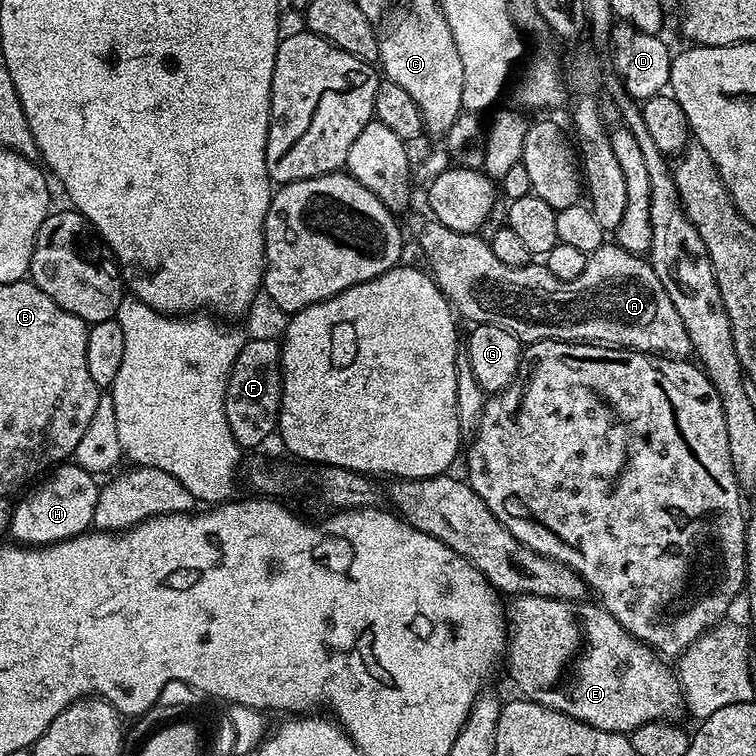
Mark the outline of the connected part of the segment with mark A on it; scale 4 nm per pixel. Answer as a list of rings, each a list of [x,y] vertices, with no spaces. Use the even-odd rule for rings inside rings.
[[[429,222],[429,224],[418,233],[420,245],[428,259],[426,265],[427,271],[440,287],[441,292],[443,292],[445,298],[448,299],[453,309],[455,309],[461,317],[464,315],[466,319],[472,320],[471,323],[473,325],[489,324],[490,326],[498,326],[502,330],[514,334],[516,339],[523,342],[525,345],[536,344],[539,340],[567,340],[569,342],[602,344],[614,348],[630,348],[633,352],[650,352],[658,356],[671,356],[673,358],[688,358],[693,355],[690,337],[686,332],[682,319],[675,312],[674,303],[672,303],[667,296],[662,282],[659,281],[652,265],[649,264],[649,261],[645,259],[644,256],[635,256],[633,252],[628,252],[615,242],[605,242],[598,250],[591,252],[586,262],[586,270],[582,270],[582,274],[578,274],[578,278],[574,278],[573,280],[559,280],[558,278],[554,278],[554,274],[550,274],[547,267],[540,262],[529,262],[517,268],[514,266],[506,266],[506,262],[501,262],[501,260],[494,255],[491,243],[489,243],[485,237],[483,240],[482,237],[483,235],[480,234],[461,234],[449,228],[444,228],[441,224],[435,222]]]

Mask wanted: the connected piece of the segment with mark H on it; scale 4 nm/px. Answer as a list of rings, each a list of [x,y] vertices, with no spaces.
[[[75,462],[61,463],[52,474],[45,484],[37,483],[37,488],[29,496],[15,501],[8,531],[11,539],[21,546],[57,544],[93,527],[92,519],[101,489],[101,485],[96,484],[97,477]]]

